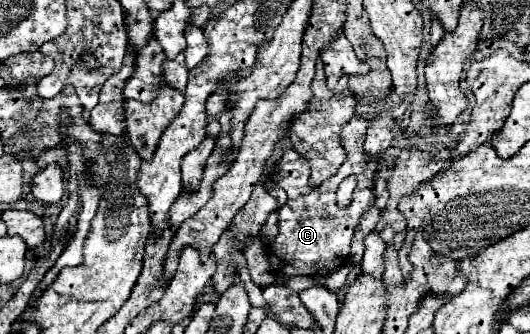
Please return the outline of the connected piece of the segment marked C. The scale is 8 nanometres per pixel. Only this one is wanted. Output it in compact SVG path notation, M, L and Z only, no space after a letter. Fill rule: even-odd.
M353 114L353 118L347 122L347 126L343 126L341 142L343 142L343 150L347 152L347 160L341 164L341 168L337 170L337 174L331 180L323 182L317 188L309 186L308 160L294 149L285 148L281 154L281 160L273 164L275 172L273 172L271 180L287 192L287 202L285 202L285 206L279 208L279 234L267 246L267 258L269 258L273 274L279 274L279 276L307 274L307 276L323 280L333 270L337 270L339 266L343 266L347 262L349 246L351 246L353 234L357 230L357 224L375 198L371 188L373 188L373 176L377 172L377 158L367 160L367 152L363 148L367 124L369 122L365 118L361 118L359 114ZM347 176L357 178L357 188L353 192L353 200L349 202L349 206L339 208L335 194L337 194L339 184Z

